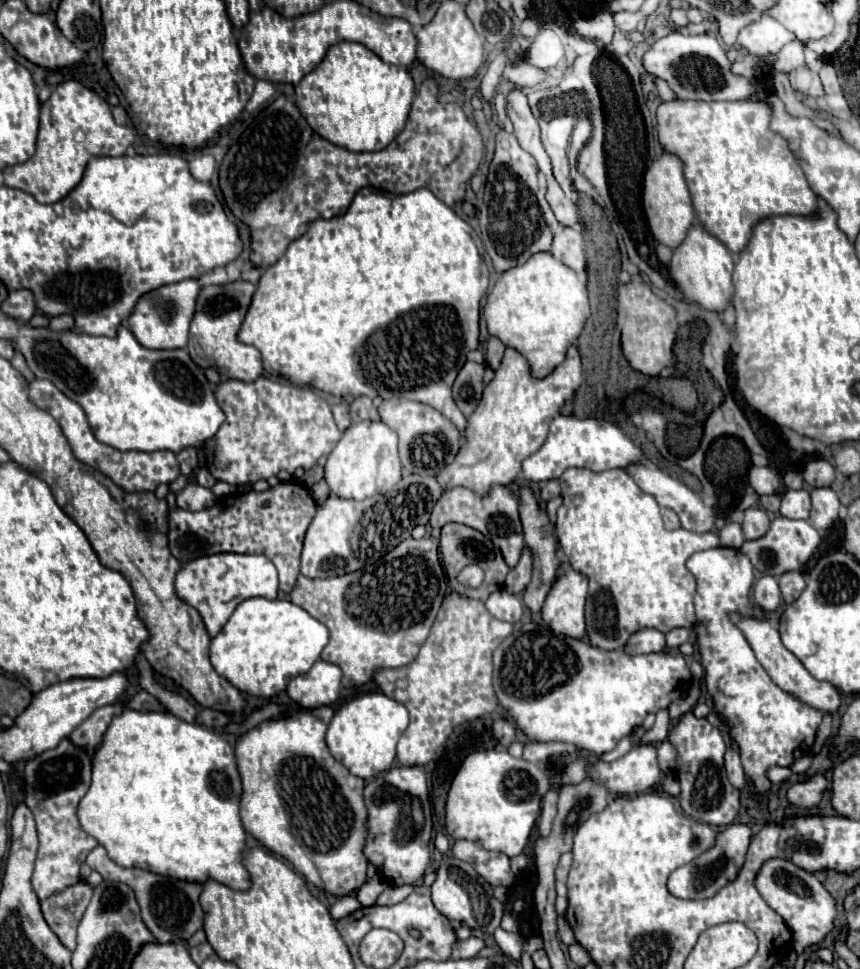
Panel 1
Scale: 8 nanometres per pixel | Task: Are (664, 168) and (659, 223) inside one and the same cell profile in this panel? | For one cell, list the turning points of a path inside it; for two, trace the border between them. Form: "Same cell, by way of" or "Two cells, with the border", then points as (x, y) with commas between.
Same cell, by way of (660, 196)

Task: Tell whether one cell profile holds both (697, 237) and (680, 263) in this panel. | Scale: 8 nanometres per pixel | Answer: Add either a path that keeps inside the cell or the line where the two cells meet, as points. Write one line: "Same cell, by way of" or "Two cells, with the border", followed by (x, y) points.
Same cell, by way of (691, 251)

